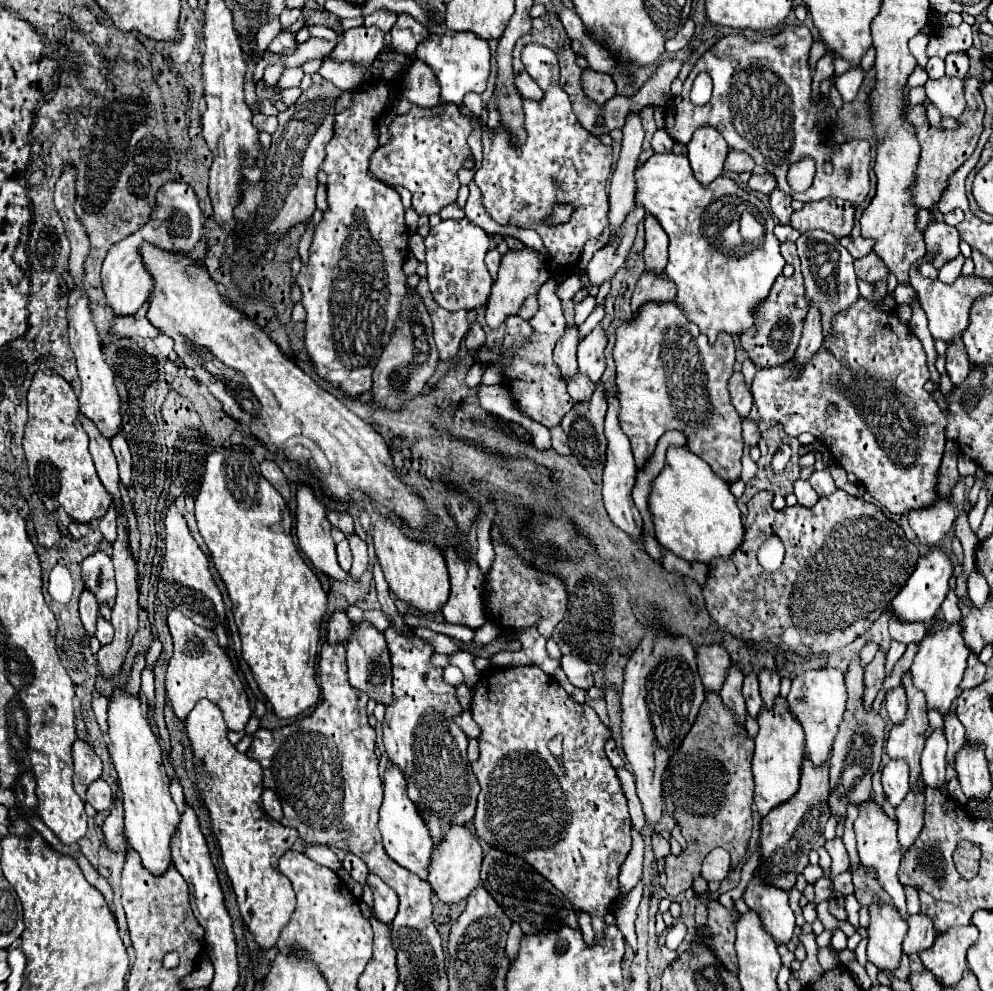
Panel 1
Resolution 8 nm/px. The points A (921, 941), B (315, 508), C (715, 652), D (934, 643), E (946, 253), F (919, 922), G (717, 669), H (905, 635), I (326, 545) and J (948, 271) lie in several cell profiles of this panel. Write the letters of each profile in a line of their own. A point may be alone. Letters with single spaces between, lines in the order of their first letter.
A F
B I
C G
D
E
H
J

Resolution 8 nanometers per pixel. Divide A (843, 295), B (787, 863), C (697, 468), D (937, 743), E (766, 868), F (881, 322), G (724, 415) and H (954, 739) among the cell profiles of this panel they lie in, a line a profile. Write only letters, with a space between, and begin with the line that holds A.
A
B E
C
D
F
G
H

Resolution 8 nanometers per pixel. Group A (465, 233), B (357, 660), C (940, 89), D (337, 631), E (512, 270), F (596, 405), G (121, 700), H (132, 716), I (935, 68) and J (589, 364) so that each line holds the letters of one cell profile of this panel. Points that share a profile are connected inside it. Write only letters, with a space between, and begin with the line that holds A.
A
B
C
D
E
F
G H
I
J

